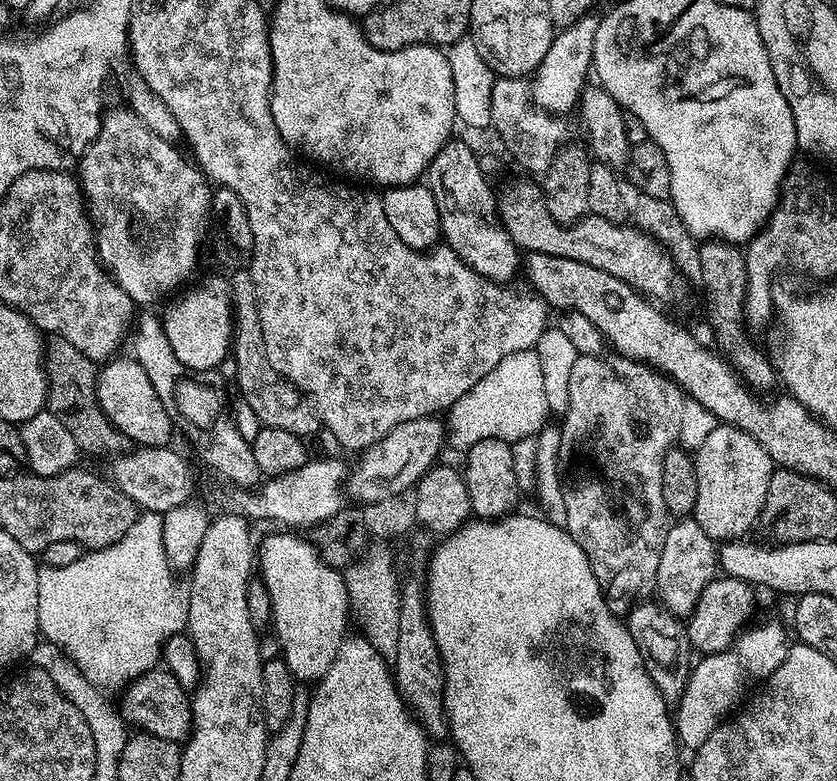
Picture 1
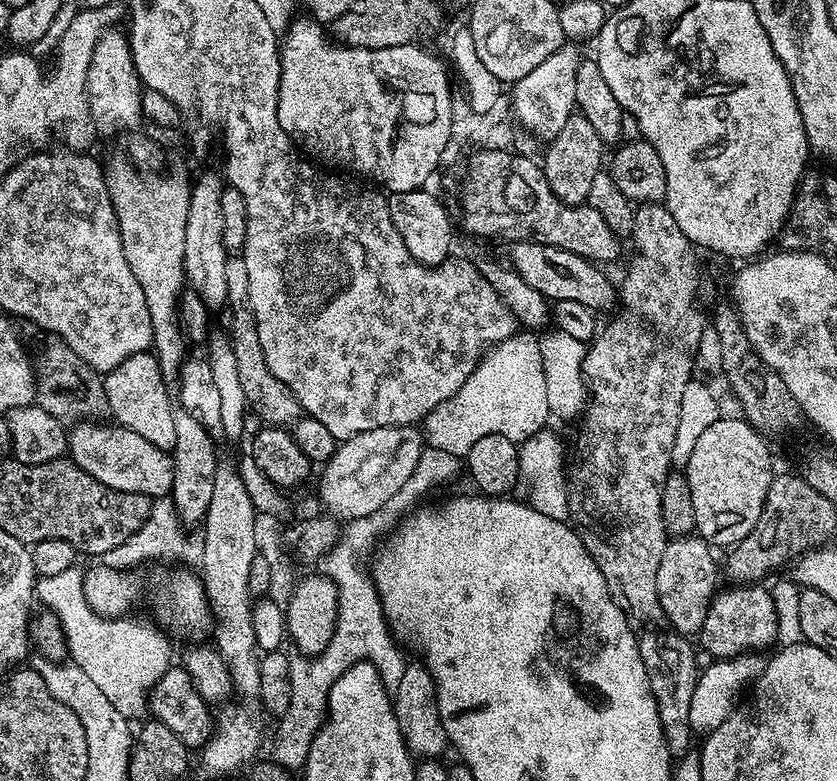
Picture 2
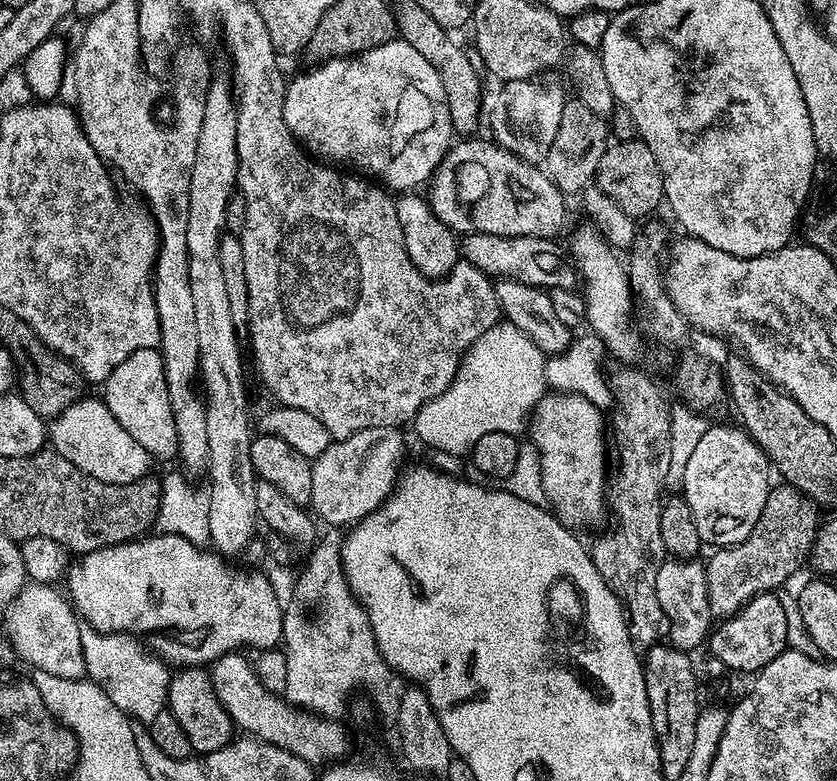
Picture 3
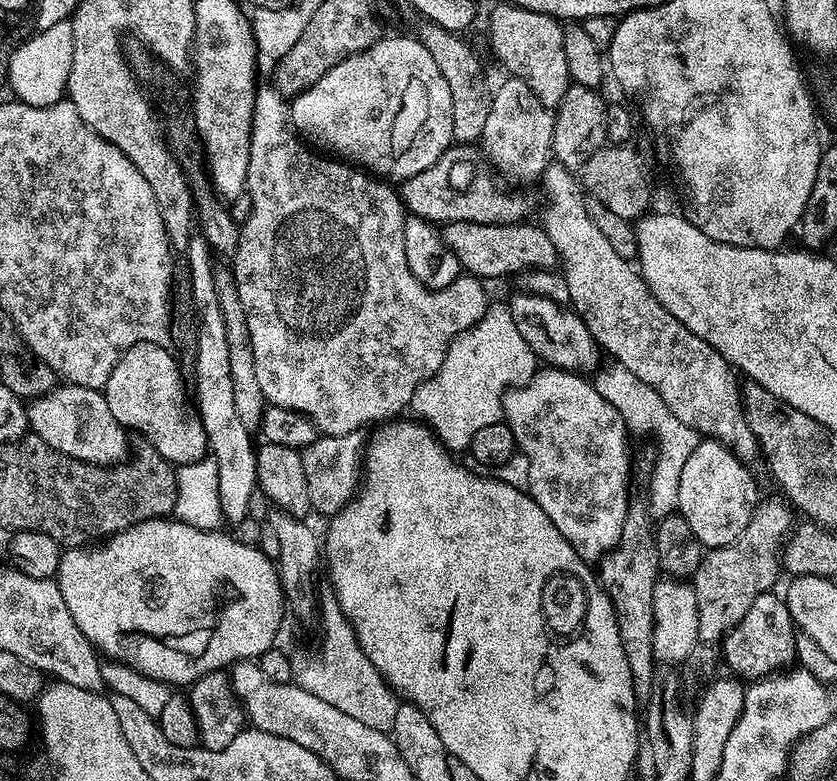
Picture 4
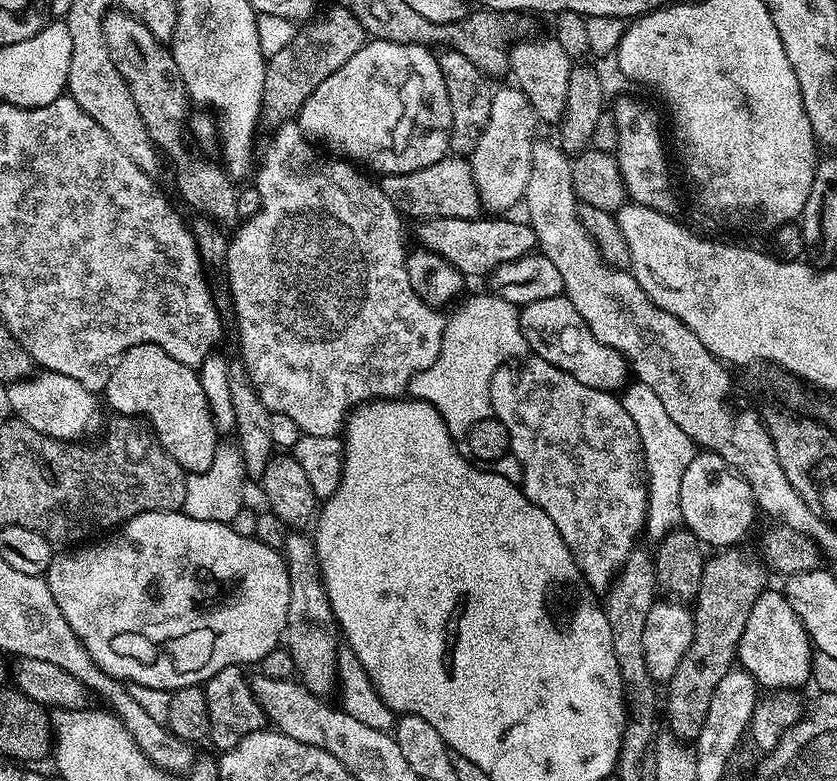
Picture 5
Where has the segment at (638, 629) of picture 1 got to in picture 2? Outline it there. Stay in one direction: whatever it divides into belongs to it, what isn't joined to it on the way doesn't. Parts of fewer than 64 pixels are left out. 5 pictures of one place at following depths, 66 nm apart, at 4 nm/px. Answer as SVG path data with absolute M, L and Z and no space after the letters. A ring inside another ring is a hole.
M675 630L668 632L640 632L642 666L646 666L646 678L650 678L650 690L658 706L658 718L662 722L662 734L673 758L681 758L693 747L694 733L690 726L690 701L694 698L694 686L698 675L693 641Z

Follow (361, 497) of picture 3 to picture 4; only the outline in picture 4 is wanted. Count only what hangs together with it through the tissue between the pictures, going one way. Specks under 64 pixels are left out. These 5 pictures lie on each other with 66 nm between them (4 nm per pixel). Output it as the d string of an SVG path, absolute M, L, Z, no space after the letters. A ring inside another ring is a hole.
M363 431L341 436L317 435L316 440L301 452L306 473L306 486L310 493L310 506L315 515L331 518L351 502L362 483L362 465L366 455L366 436Z

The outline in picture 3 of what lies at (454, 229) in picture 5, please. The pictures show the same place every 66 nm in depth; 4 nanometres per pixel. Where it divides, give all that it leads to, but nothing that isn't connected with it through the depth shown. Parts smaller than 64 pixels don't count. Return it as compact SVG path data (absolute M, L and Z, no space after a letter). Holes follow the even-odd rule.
M467 233L462 240L462 256L467 263L482 270L489 278L517 280L535 288L575 289L578 284L576 263L571 255L546 236L499 236L498 234Z

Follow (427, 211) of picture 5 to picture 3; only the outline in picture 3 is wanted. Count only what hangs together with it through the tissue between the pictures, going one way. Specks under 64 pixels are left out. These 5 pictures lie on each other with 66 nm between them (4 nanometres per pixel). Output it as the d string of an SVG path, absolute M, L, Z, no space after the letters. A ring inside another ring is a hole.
M476 138L457 139L432 173L426 188L426 199L436 217L457 234L477 232L499 236L559 237L559 232L568 224L568 208L564 205L566 196L560 192L545 169L540 164L531 164L521 156L515 156L508 148L491 139L472 139Z

